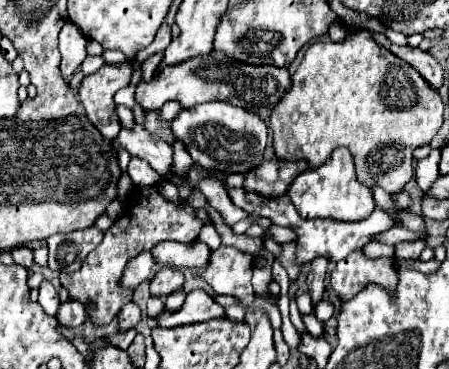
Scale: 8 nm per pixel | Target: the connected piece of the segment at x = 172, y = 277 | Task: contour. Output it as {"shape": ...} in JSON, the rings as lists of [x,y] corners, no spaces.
{"shape":[[[162,268],[160,272],[156,272],[156,276],[150,282],[150,294],[152,296],[170,296],[172,292],[182,290],[182,282],[184,282],[184,274],[176,268]]]}

